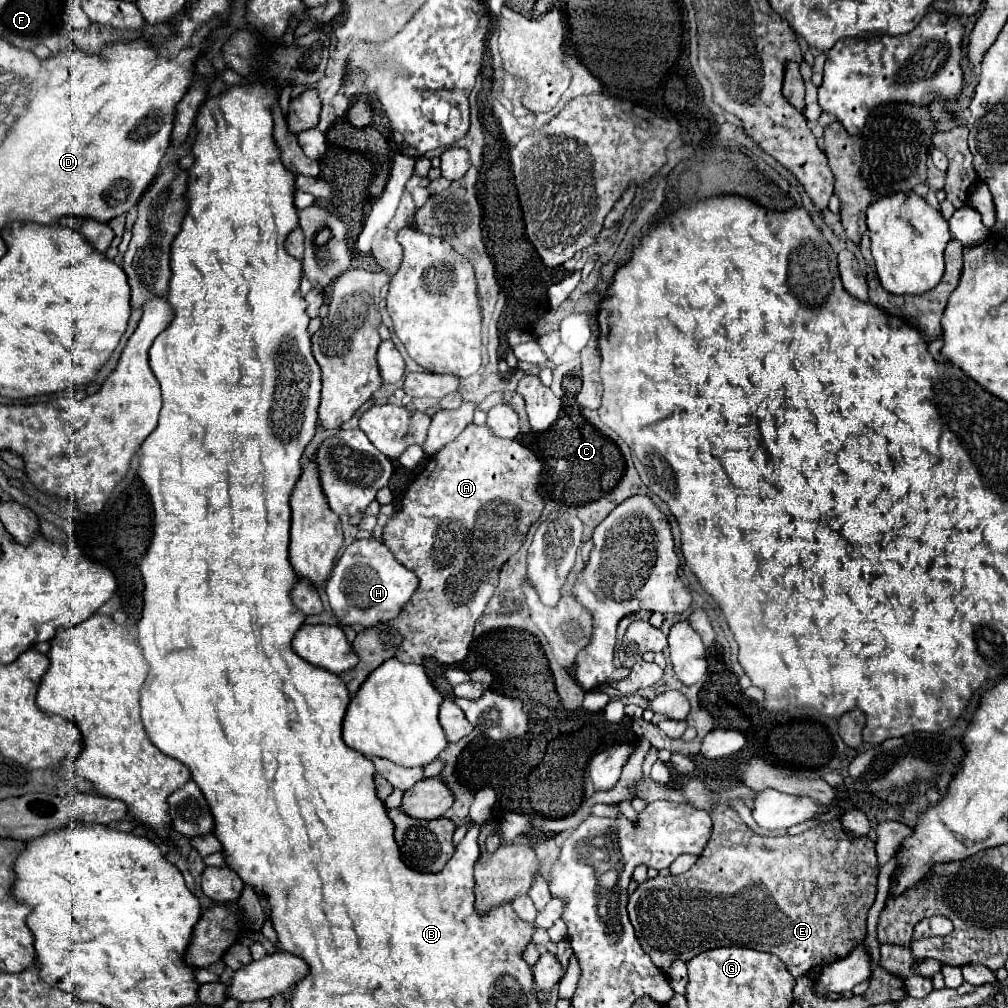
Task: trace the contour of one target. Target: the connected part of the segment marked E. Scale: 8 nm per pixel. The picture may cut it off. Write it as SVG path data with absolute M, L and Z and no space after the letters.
M720 801L720 805L712 811L712 821L714 821L714 829L712 829L712 837L706 843L702 855L698 857L698 861L692 865L690 871L686 871L684 875L668 875L668 877L654 877L648 879L646 883L642 883L628 901L628 915L630 921L636 929L636 937L642 945L642 949L650 955L650 959L654 961L654 965L658 967L670 967L674 961L690 961L696 955L700 955L702 951L714 949L714 947L726 947L726 945L736 945L736 947L750 947L756 951L768 951L778 955L784 965L788 967L788 971L798 977L798 975L806 975L810 969L818 969L818 967L826 967L830 963L834 963L836 959L848 955L848 951L852 951L852 947L858 947L864 937L866 937L866 913L874 903L876 897L876 863L860 863L860 859L852 853L850 849L850 837L842 831L838 821L832 823L824 823L818 827L812 827L800 835L790 835L790 837L764 837L754 833L752 829L748 829L748 825L740 819L740 815L728 807L726 801Z

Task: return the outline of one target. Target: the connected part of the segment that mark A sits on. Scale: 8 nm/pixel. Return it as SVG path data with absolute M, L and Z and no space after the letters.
M466 425L466 429L452 441L448 443L444 449L440 449L436 455L432 455L422 471L422 479L416 479L416 487L410 487L406 491L406 495L402 497L402 509L398 513L394 513L394 517L386 523L384 527L384 535L382 535L382 541L386 543L386 547L394 553L394 557L410 571L416 573L416 577L420 579L420 587L418 591L412 595L410 603L404 607L404 611L400 613L400 617L396 617L392 621L392 627L402 635L402 643L396 651L396 659L398 661L404 661L404 663L422 663L424 657L434 657L436 661L444 663L444 665L452 665L452 663L460 663L464 659L470 650L470 644L477 637L474 637L474 629L476 629L476 623L478 623L478 617L484 613L486 609L486 603L490 601L490 597L494 595L494 589L498 585L498 573L500 573L500 567L518 551L518 547L522 545L524 541L524 535L528 533L528 527L540 517L542 513L542 507L544 507L544 497L538 493L538 485L542 481L542 463L536 459L536 455L526 449L524 445L520 445L516 439L500 439L496 435L492 435L492 431L488 431L488 425Z

